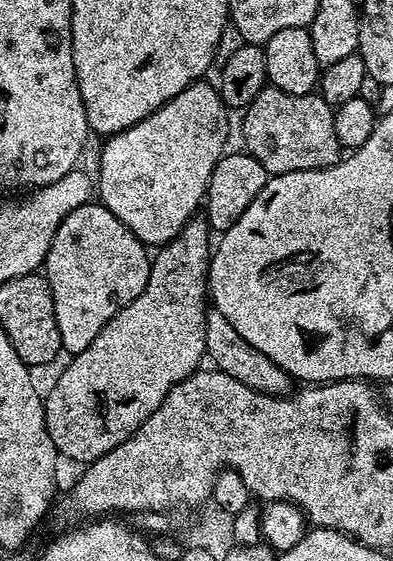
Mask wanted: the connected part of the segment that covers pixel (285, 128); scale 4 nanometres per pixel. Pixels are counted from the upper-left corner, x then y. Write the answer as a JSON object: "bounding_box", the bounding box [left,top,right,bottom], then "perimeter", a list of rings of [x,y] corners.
{"bounding_box":[241,86,344,176],"perimeter":[[[267,86],[241,113],[245,151],[264,166],[267,174],[279,176],[296,170],[320,170],[338,163],[344,155],[336,138],[334,108],[317,94],[288,94]]]}

